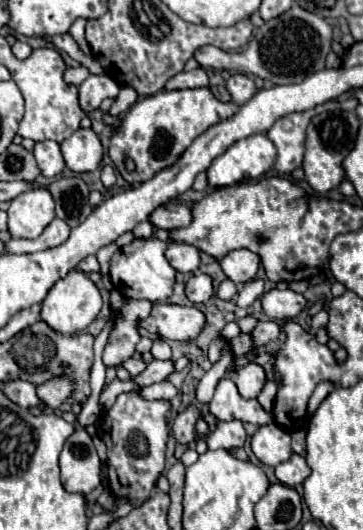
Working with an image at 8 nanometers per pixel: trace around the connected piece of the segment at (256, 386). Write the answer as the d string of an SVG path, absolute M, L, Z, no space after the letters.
M247 362L243 364L237 374L235 374L235 384L237 384L237 390L241 392L243 398L251 400L251 398L257 398L267 382L267 374L261 366L253 364L253 362Z

